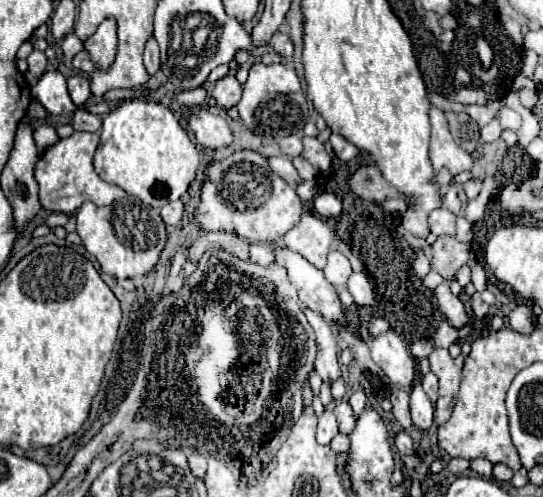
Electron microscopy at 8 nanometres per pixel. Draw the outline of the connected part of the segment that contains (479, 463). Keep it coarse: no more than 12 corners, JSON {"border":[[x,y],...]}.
{"border":[[471,460],[471,470],[475,474],[491,478],[491,464],[489,460]]}

